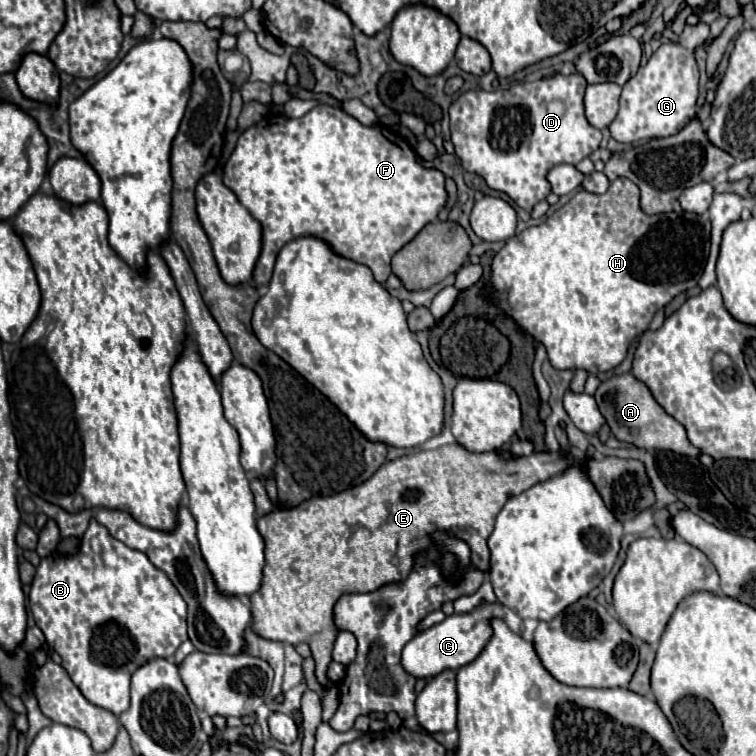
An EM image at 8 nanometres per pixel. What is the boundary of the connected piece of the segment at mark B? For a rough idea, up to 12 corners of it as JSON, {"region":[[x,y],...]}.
{"region":[[91,520],[29,602],[91,704],[187,640],[187,604]]}

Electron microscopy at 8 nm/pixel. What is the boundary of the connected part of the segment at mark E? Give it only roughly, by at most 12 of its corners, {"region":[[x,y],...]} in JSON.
{"region":[[449,444],[259,518],[253,630],[307,642],[325,686],[343,594],[403,582],[433,532],[487,538],[565,472]]}

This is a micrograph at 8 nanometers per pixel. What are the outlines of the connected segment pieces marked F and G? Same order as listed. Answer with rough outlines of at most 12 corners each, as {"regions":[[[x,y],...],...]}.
{"regions":[[[317,104],[239,136],[223,184],[263,230],[365,264],[447,202],[383,126]],[[685,26],[623,84],[611,136],[665,138],[697,112],[695,50]]]}

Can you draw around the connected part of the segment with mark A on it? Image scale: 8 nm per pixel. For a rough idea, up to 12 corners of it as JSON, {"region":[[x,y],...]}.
{"region":[[631,372],[595,400],[611,434],[643,450],[701,456]]}

